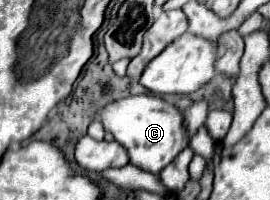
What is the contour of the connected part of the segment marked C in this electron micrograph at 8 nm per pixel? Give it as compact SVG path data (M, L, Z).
M152 94L114 100L100 112L100 120L104 130L112 132L116 142L128 150L130 164L152 174L158 174L164 166L168 166L184 148L188 148L190 142L190 138L184 138L184 114L172 102Z

